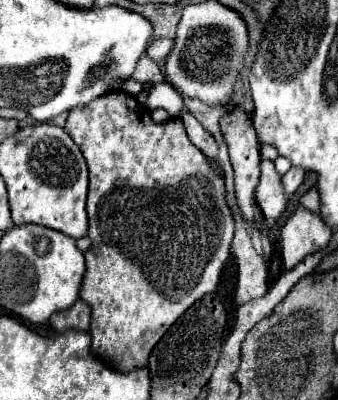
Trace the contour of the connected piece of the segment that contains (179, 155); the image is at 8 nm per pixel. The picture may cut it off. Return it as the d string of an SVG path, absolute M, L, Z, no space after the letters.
M112 91L108 95L102 95L100 99L94 99L92 103L78 107L76 111L68 113L64 131L74 139L74 143L84 153L84 159L88 163L90 171L90 191L88 191L88 237L92 241L92 247L84 251L86 257L86 275L80 289L80 299L84 299L92 307L92 351L100 355L102 359L108 359L108 363L114 363L114 367L122 371L130 371L132 367L142 367L148 363L148 355L154 349L154 345L160 341L160 337L174 325L174 321L192 307L198 299L202 299L208 293L216 291L222 267L226 259L230 257L230 245L234 237L234 219L232 209L226 201L226 179L224 175L216 173L208 161L208 157L188 139L186 127L182 119L170 117L164 123L154 123L150 119L148 107L138 103L132 95L124 91Z

